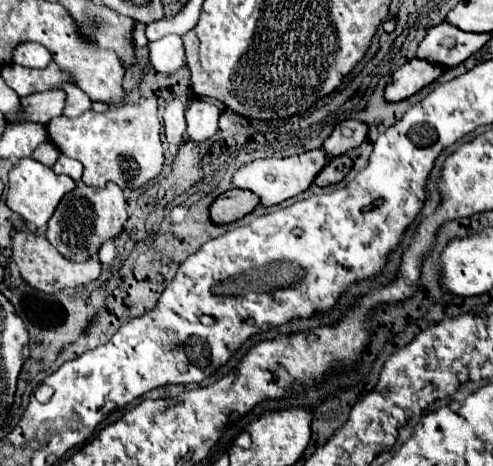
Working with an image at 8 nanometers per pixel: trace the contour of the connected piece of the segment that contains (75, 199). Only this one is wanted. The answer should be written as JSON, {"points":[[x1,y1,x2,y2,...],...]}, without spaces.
{"points":[[78,183,74,191,66,193,56,207,54,215,48,221,46,239,56,247,60,255,64,255,70,261,84,263,84,259,92,259,98,255,98,249,112,237,118,237,124,229,124,223,128,219,126,213,126,199,122,189,116,183,108,183,102,189,86,187,84,183]]}

